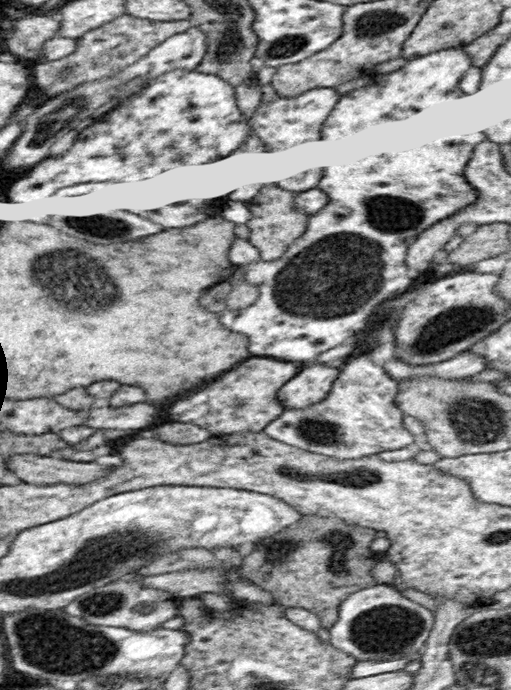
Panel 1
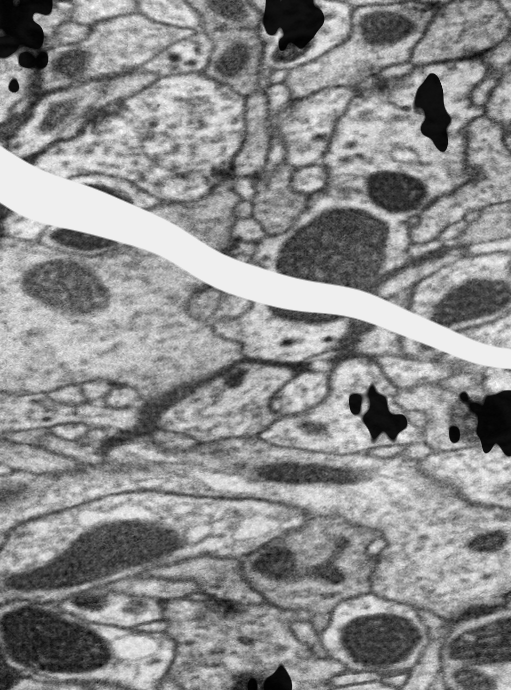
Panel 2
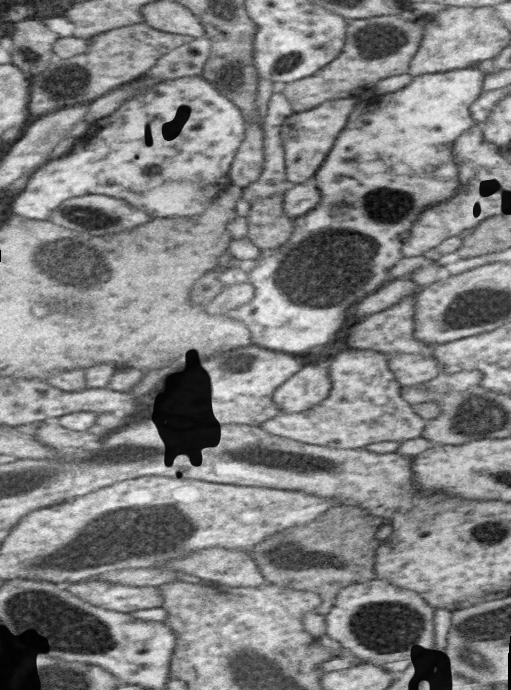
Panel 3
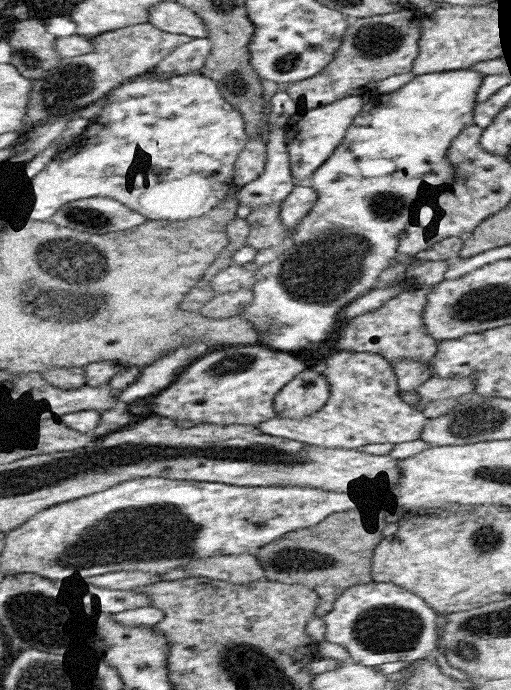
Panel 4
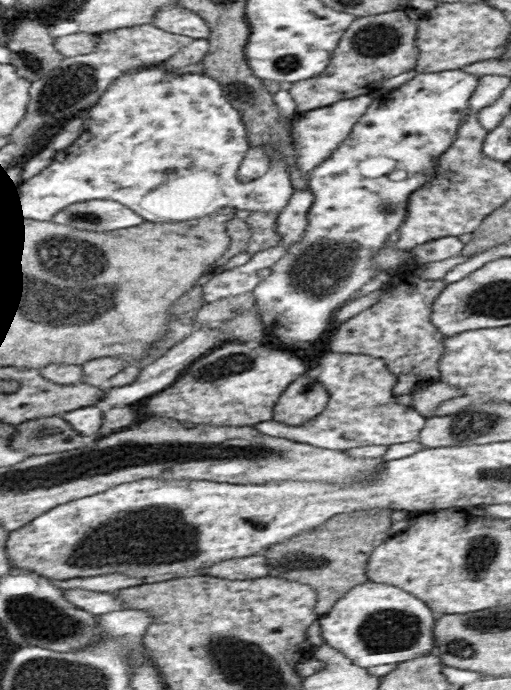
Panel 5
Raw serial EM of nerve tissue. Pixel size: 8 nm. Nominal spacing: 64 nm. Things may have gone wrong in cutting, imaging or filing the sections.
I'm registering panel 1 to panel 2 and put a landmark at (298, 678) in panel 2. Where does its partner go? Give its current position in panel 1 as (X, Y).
(306, 673)

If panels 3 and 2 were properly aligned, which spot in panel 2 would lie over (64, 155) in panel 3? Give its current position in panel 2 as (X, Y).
(71, 136)

